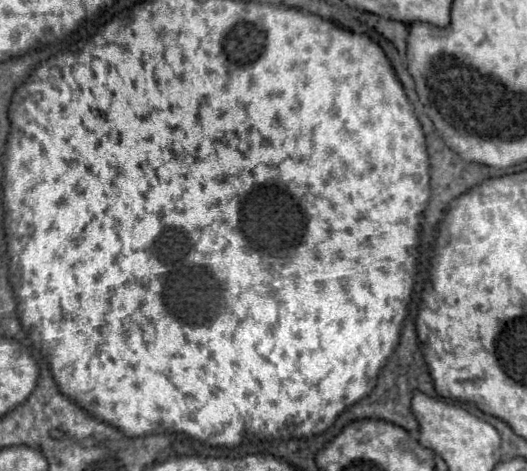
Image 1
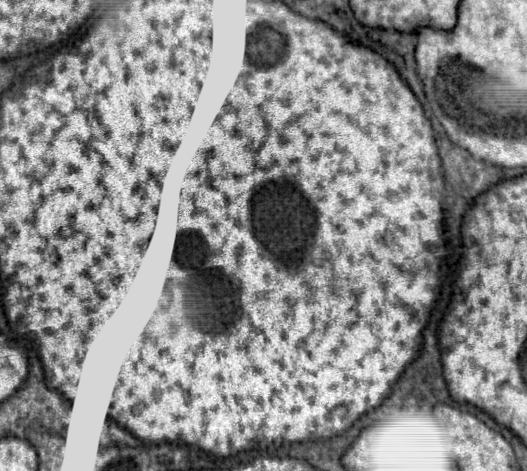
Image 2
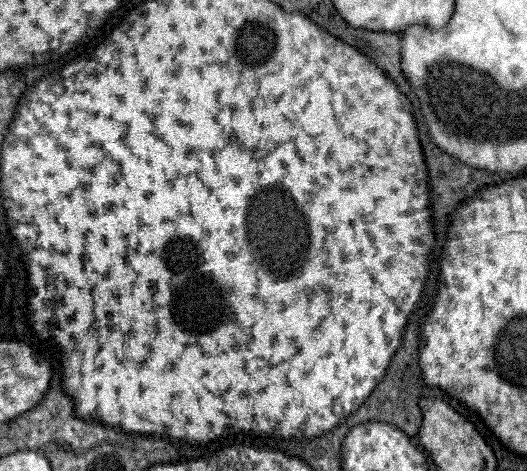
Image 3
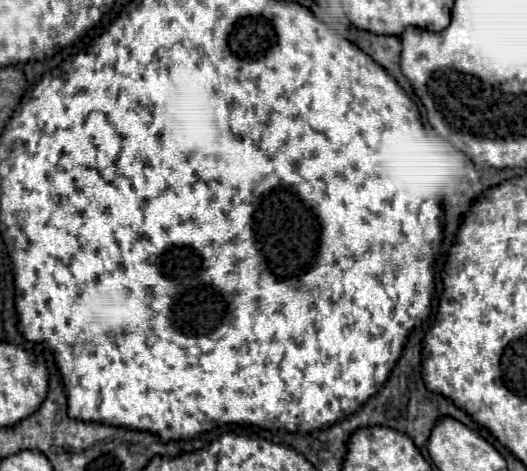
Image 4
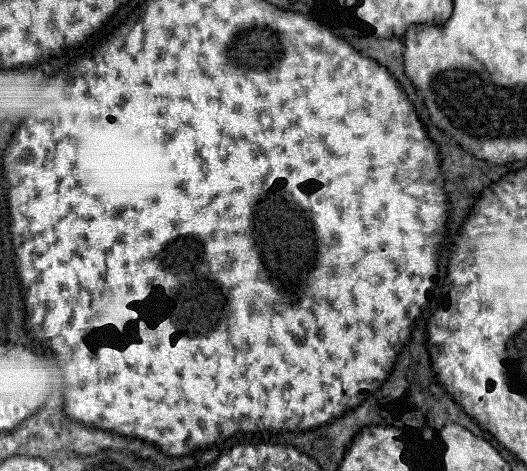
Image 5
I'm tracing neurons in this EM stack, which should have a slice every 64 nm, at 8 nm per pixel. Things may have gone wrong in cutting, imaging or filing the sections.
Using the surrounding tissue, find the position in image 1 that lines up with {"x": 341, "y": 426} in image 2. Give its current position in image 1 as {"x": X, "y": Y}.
{"x": 320, "y": 424}

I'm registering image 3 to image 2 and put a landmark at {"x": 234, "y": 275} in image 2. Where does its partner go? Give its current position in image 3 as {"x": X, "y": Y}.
{"x": 224, "y": 279}

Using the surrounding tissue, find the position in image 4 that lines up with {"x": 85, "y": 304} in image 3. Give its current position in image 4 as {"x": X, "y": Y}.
{"x": 75, "y": 307}

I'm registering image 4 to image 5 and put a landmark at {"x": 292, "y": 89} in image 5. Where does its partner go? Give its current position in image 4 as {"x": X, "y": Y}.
{"x": 293, "y": 83}

